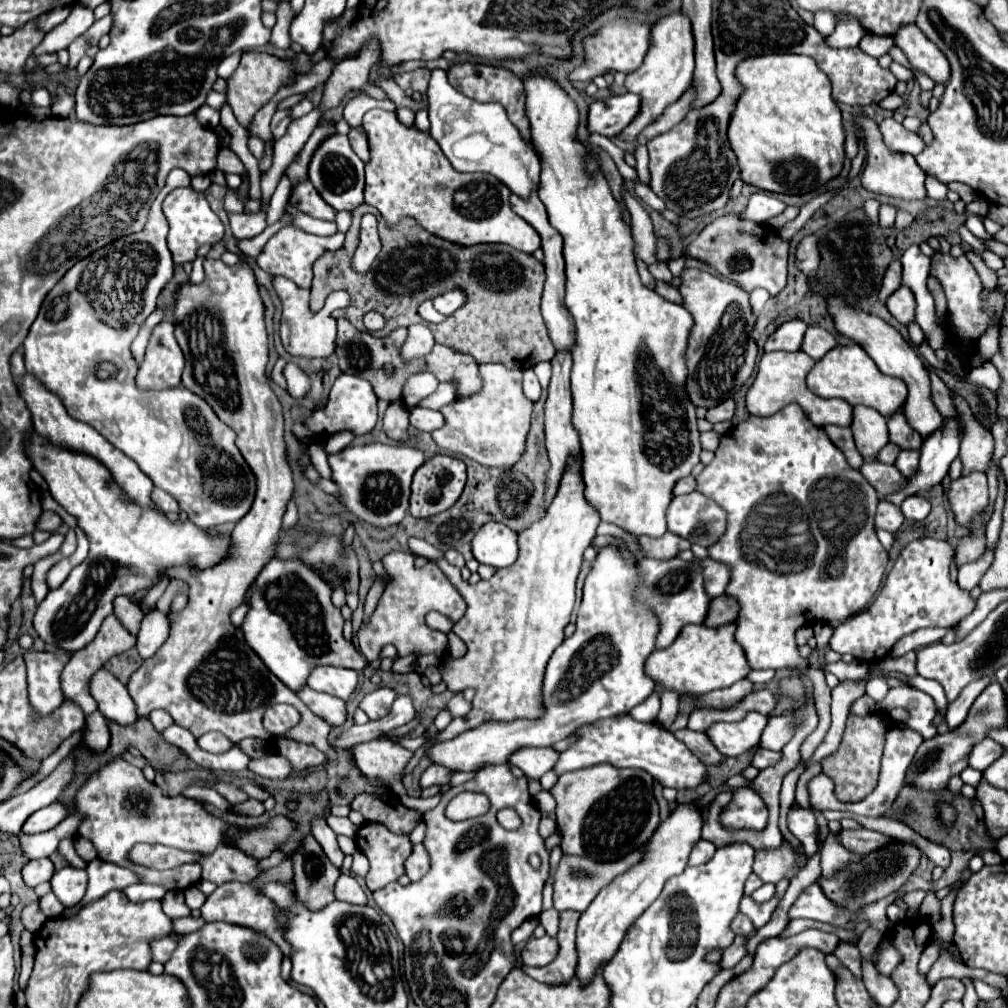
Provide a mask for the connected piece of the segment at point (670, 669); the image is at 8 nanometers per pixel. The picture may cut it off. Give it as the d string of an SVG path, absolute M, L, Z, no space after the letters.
M734 624L708 628L708 626L684 626L672 646L664 650L654 650L646 660L646 674L664 690L674 690L678 694L708 694L718 688L728 688L742 680L750 666L746 662L744 650L734 640Z

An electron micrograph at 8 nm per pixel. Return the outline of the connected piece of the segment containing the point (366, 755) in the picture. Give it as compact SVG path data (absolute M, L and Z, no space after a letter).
M370 740L354 746L354 760L364 776L372 780L382 780L400 800L406 798L402 786L402 774L410 758L414 756L410 750L400 746L394 740Z

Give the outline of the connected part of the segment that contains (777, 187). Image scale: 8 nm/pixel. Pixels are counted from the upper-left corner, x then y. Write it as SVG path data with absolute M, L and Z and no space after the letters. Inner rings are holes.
M762 54L744 58L736 66L736 78L744 86L736 100L728 142L740 162L740 178L760 190L782 194L806 194L838 176L844 162L844 128L836 102L830 96L828 76L808 56L794 54Z

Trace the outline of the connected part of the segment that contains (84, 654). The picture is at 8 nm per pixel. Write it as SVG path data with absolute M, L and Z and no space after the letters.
M110 614L110 616L102 622L100 632L96 634L96 638L94 638L84 650L74 652L72 658L70 658L70 662L68 662L66 668L62 670L60 684L62 684L64 700L68 700L68 702L76 702L76 704L82 708L82 712L84 712L86 716L92 714L92 712L96 712L96 708L98 708L98 706L96 706L96 700L92 698L92 694L90 694L90 690L88 690L88 682L90 682L92 674L94 674L94 672L96 672L106 660L110 660L110 658L116 656L116 654L126 652L126 650L132 648L134 644L136 644L136 636L128 634L128 632L122 628L122 624L118 622L118 618L116 618L114 614Z

